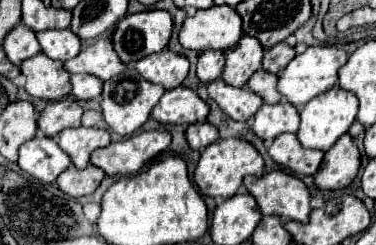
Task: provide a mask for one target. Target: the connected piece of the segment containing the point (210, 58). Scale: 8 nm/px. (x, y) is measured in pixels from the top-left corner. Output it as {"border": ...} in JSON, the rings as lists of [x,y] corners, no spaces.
{"border":[[[206,50],[198,58],[196,74],[204,84],[208,84],[222,76],[222,68],[224,68],[224,54],[218,50]]]}

